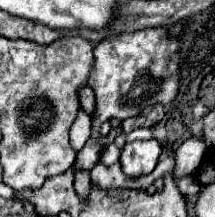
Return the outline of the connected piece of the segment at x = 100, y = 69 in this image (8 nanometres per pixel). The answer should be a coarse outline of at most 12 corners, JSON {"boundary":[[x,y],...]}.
{"boundary":[[168,27],[108,37],[94,47],[90,143],[100,125],[170,105],[180,89],[180,43]]}

